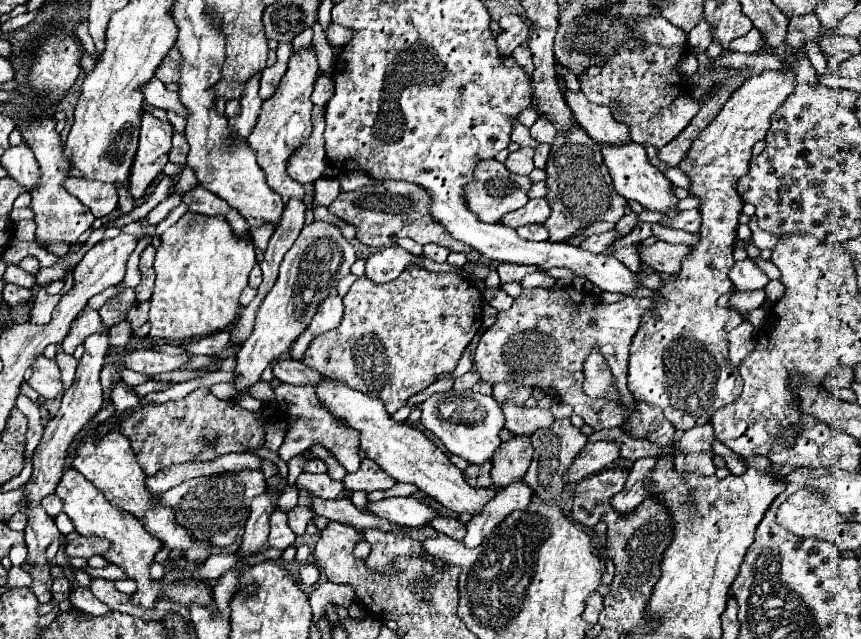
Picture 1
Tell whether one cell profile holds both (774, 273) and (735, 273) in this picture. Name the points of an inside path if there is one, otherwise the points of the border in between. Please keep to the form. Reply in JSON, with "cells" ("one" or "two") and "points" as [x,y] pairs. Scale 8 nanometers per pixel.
{"cells":"two","points":[[752,259],[752,261],[755,264],[757,264],[757,266],[759,266],[759,268],[762,268],[765,271],[765,274],[769,276],[770,281]]}

